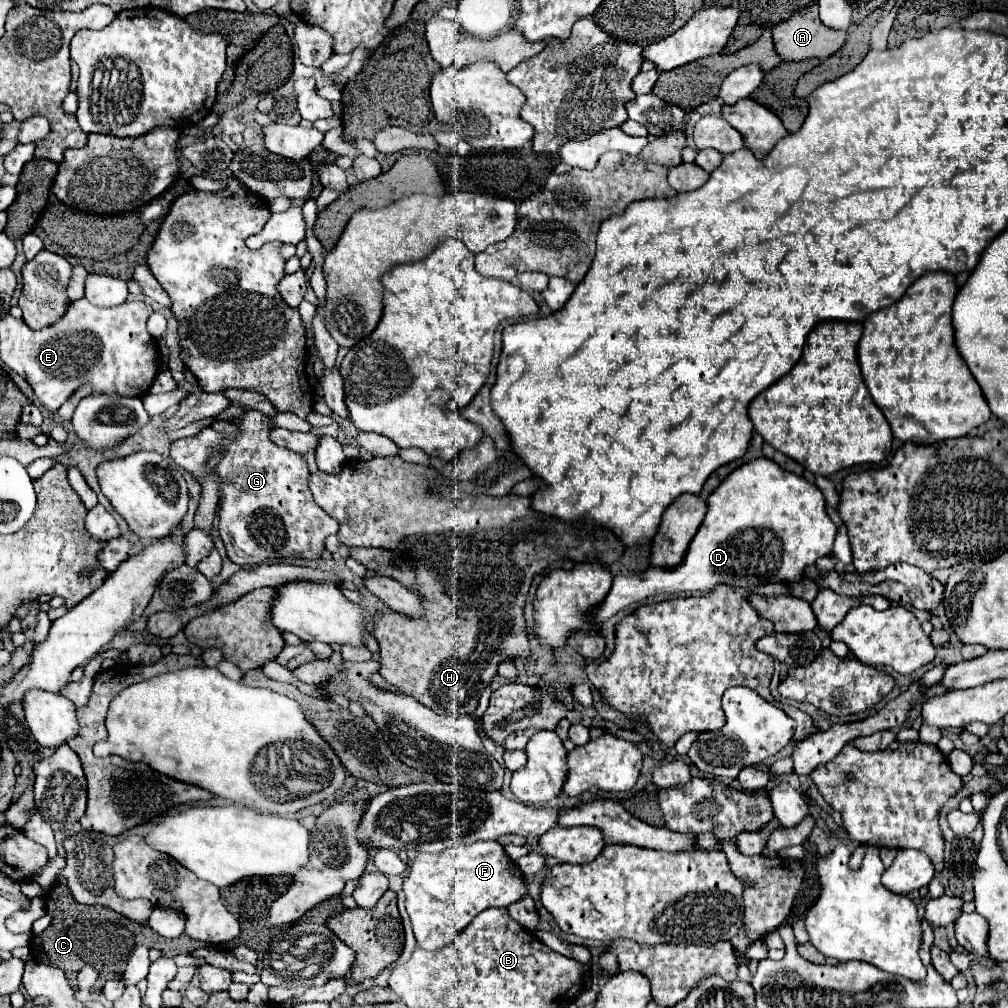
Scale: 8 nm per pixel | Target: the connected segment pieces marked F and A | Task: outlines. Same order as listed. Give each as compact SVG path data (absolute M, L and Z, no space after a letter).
M474 842L472 846L454 846L452 850L444 850L440 854L420 852L410 862L410 872L404 878L402 890L406 894L406 910L412 920L414 936L418 940L418 946L426 950L438 950L440 946L452 944L452 940L482 910L492 908L492 906L508 906L526 894L522 872L514 866L514 862L508 858L502 844L498 842Z
M810 4L804 10L792 14L786 22L780 22L772 28L772 38L776 44L776 52L782 56L782 60L806 60L806 58L828 58L836 54L844 42L846 32L836 32L828 26L824 26L818 18L818 6Z

